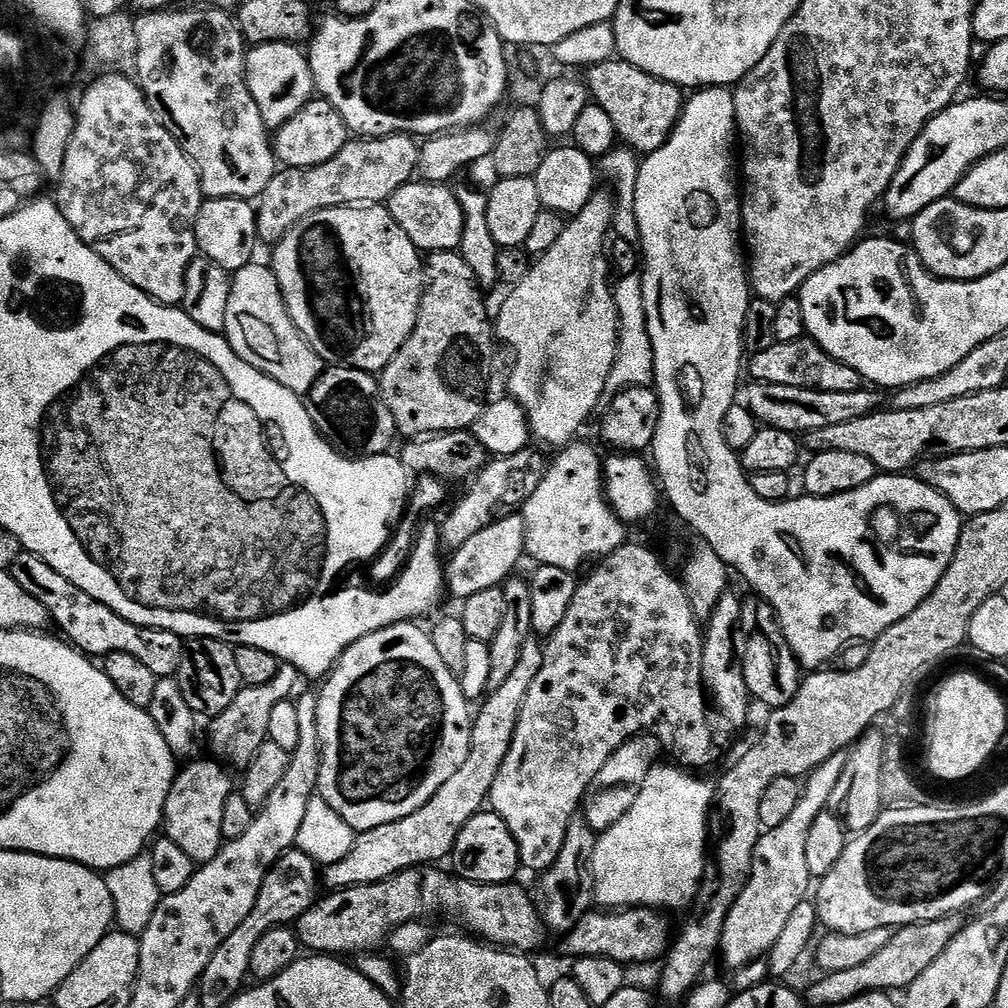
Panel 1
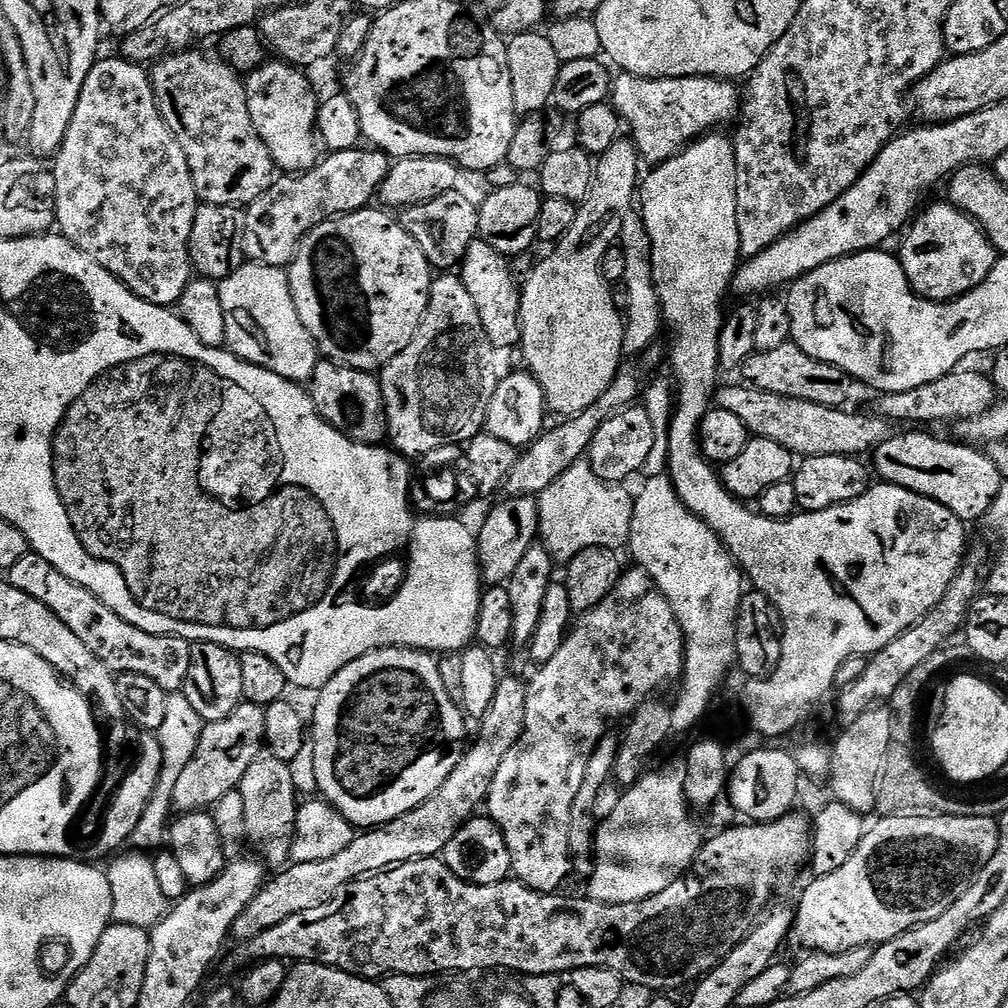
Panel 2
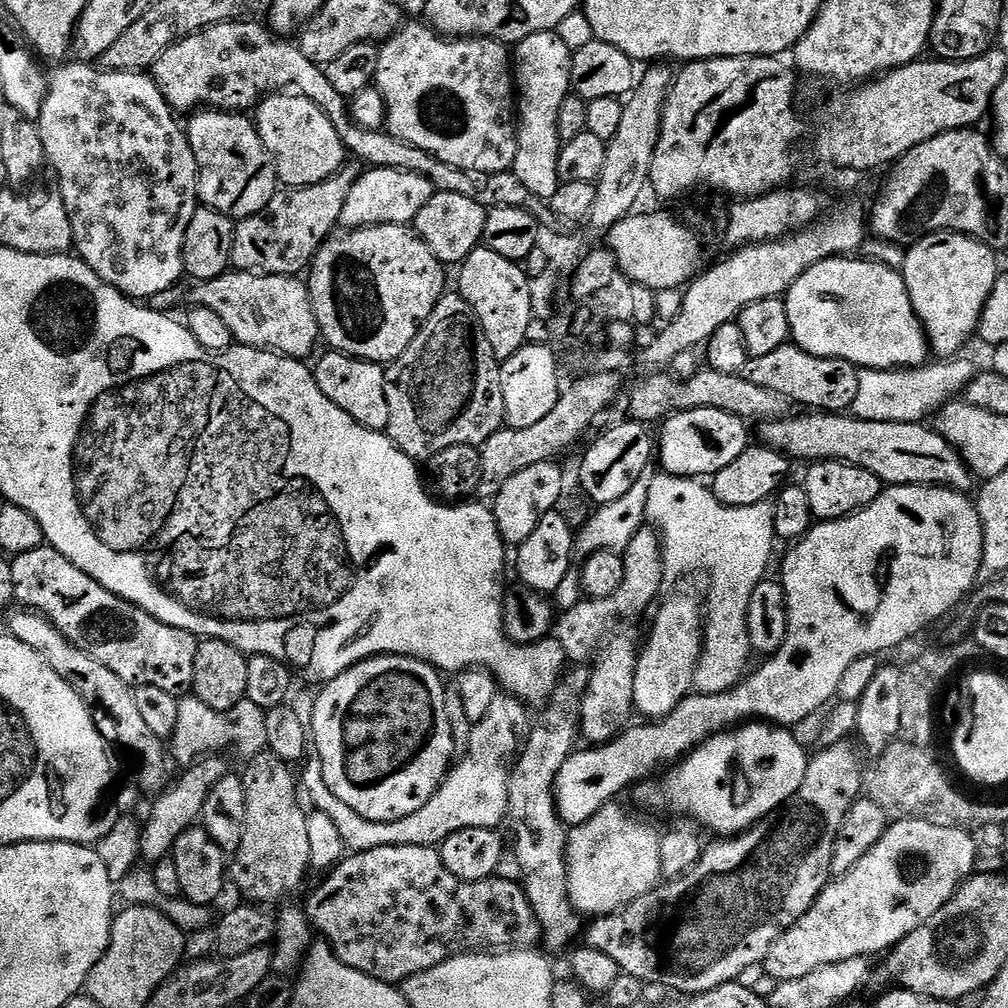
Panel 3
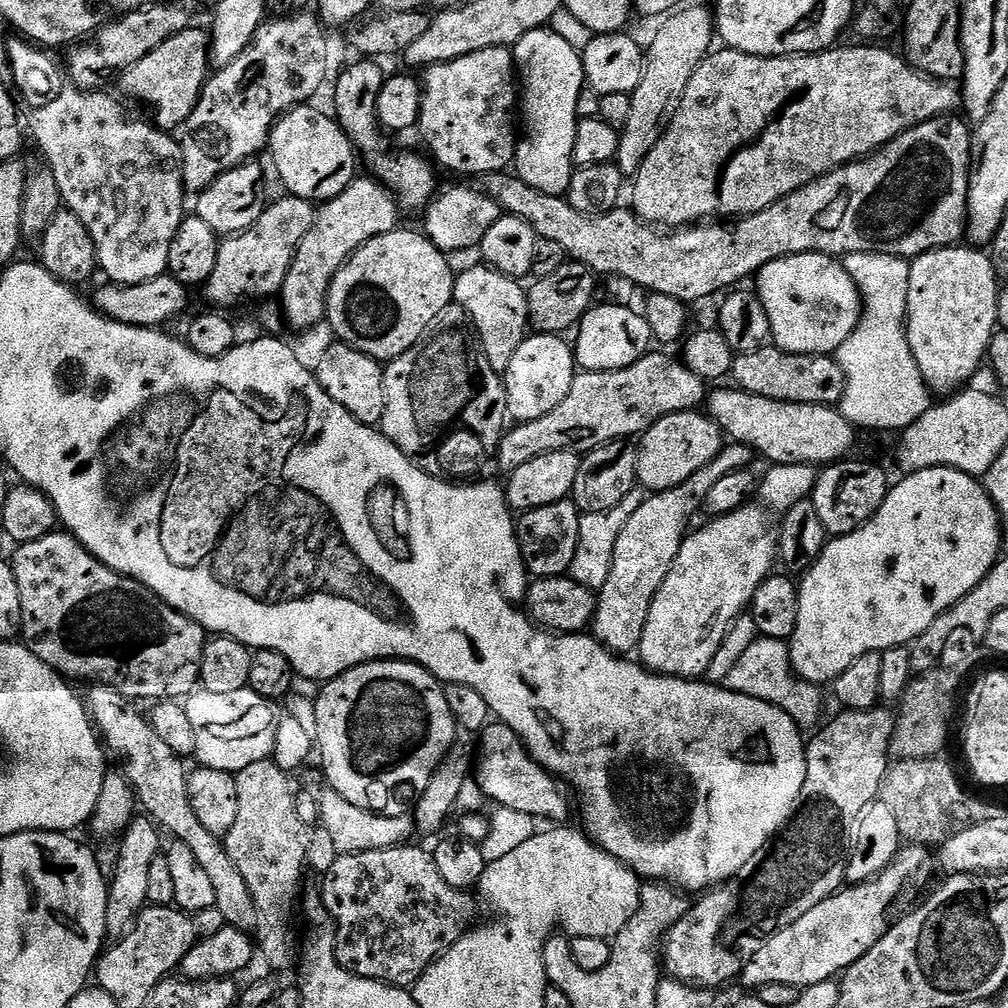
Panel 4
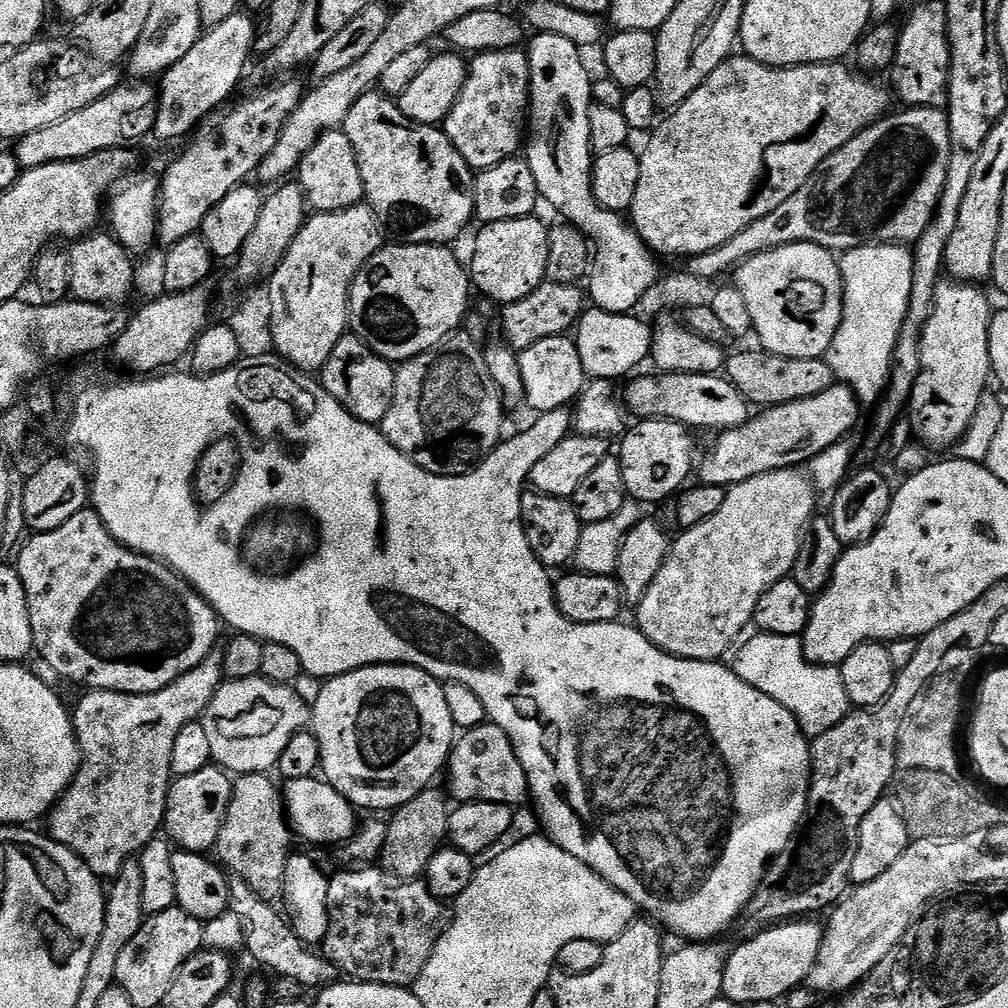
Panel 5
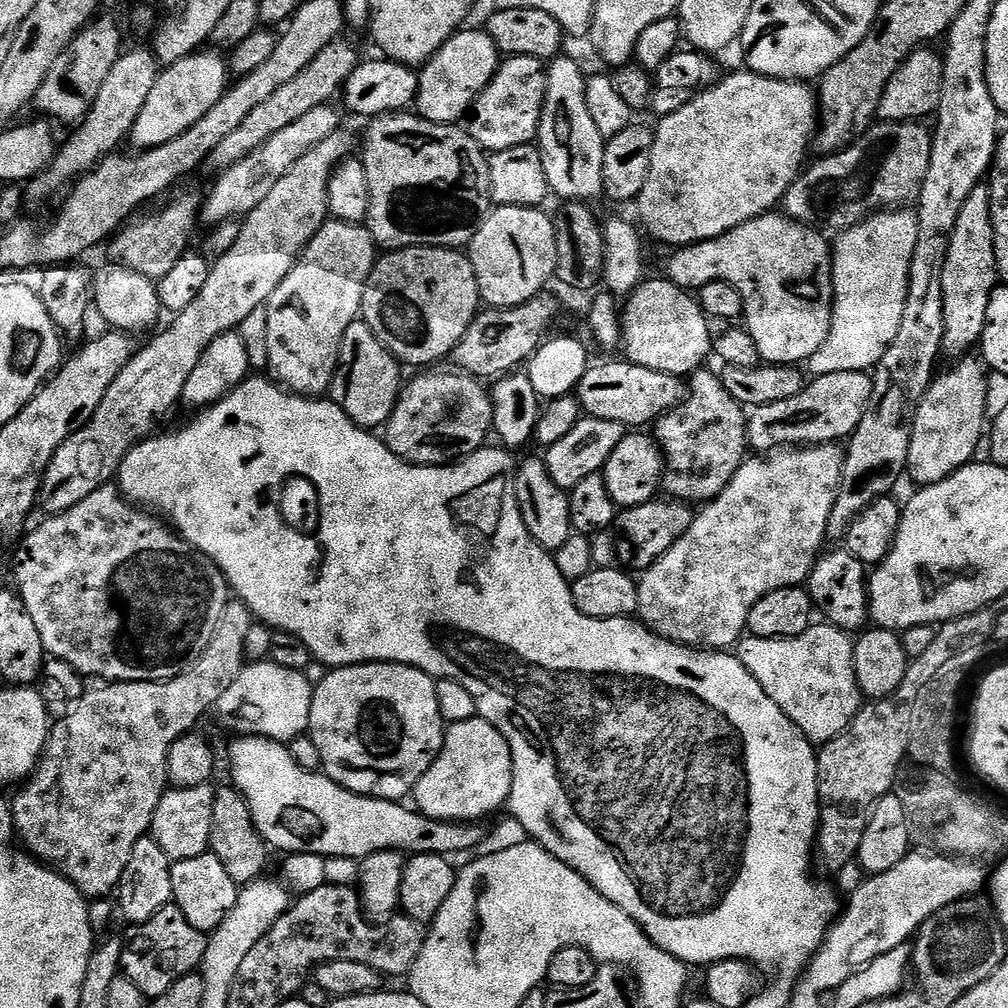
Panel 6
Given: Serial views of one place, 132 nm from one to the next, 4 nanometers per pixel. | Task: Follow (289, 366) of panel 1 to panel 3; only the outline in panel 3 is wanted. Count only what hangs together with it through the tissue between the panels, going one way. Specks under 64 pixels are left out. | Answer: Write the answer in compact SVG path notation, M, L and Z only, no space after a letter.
M229 270L223 276L197 283L195 287L191 303L214 310L214 314L220 315L226 326L230 326L232 339L237 345L245 348L263 348L270 352L278 352L282 356L308 358L316 348L316 340L318 344L321 339L320 327L312 309L312 299L303 279L294 276L265 276L259 271Z

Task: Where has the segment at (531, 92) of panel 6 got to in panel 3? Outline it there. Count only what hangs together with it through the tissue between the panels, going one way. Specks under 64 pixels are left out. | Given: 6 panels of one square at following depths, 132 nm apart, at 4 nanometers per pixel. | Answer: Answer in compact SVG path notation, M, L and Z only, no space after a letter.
M405 23L401 30L384 41L380 48L378 70L376 71L374 84L375 87L379 88L382 98L388 107L387 131L397 136L402 142L410 142L410 146L418 146L418 150L426 150L426 154L430 154L434 158L446 162L446 166L454 166L463 172L487 174L489 172L509 171L513 167L515 155L518 154L519 148L517 140L518 116L514 111L514 64L510 59L509 49L498 40L441 36L433 28L428 27L427 23L419 23Z

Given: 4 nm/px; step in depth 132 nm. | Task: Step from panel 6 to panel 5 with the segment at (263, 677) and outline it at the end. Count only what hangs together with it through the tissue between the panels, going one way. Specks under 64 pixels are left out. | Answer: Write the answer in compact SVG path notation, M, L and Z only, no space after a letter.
M263 678L221 683L216 697L210 702L202 717L206 737L210 740L212 760L232 774L271 773L279 765L282 750L286 750L286 742L290 742L294 734L305 731L310 724L309 705L304 705L303 698L294 689L296 688L287 684L273 684Z

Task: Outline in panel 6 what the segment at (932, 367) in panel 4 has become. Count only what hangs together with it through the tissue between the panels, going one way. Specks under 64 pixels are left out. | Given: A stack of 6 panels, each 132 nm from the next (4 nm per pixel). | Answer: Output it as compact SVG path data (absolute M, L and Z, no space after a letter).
M957 359L953 368L946 369L944 373L941 371L916 408L906 469L916 486L942 482L942 478L973 463L975 456L972 455L979 450L980 439L983 436L985 439L986 421L989 419L988 376L985 365L979 359L972 359Z

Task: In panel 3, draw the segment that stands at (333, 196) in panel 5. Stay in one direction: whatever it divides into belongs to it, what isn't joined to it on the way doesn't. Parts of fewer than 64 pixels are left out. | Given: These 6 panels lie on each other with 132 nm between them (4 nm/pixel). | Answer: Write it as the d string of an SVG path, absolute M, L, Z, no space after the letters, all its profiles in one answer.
M269 94L256 105L254 123L276 164L281 185L290 188L314 186L340 171L346 163L346 149L338 130L334 130L334 122L306 98Z

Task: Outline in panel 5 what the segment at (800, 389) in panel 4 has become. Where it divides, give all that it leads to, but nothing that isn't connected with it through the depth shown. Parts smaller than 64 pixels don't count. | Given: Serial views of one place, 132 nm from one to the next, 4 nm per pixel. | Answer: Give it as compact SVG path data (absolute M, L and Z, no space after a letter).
M757 350L736 352L733 356L731 353L726 360L726 379L744 395L749 405L765 409L786 402L798 402L802 398L814 398L814 394L830 390L834 383L834 373L824 358L786 358Z

